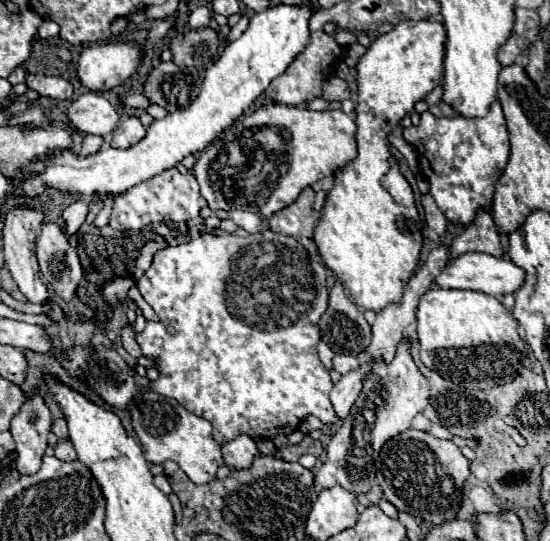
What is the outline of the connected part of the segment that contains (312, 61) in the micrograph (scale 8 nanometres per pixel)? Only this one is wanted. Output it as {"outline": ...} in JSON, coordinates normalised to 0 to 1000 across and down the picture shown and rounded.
{"outline":[[[573,57],[565,65],[565,79],[562,87],[540,102],[533,109],[533,116],[511,135],[504,139],[504,146],[496,146],[496,153],[485,161],[485,176],[500,187],[500,190],[515,190],[515,194],[555,194],[562,187],[569,187],[573,179],[584,179],[584,157],[595,142],[595,116],[613,116],[616,109],[624,109],[627,94],[624,87],[605,72],[605,65],[595,65],[591,57]]]}

